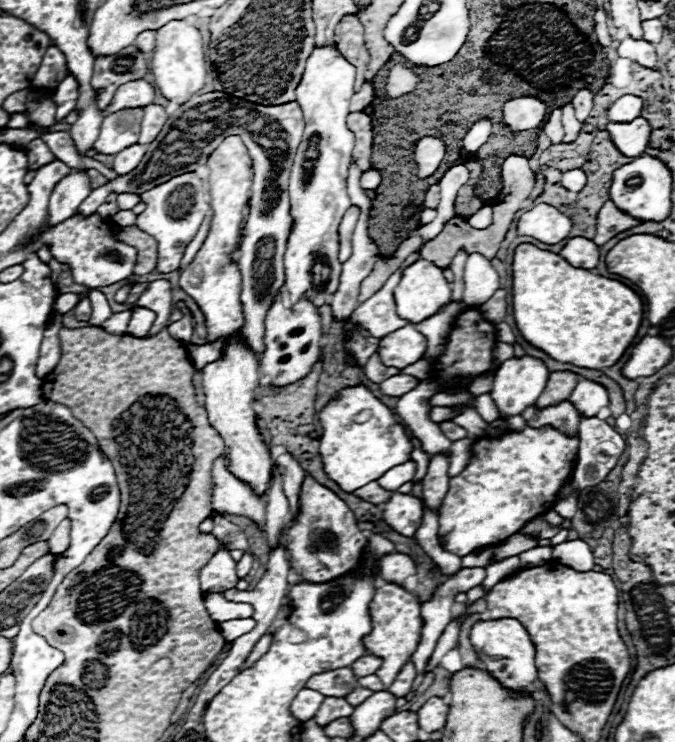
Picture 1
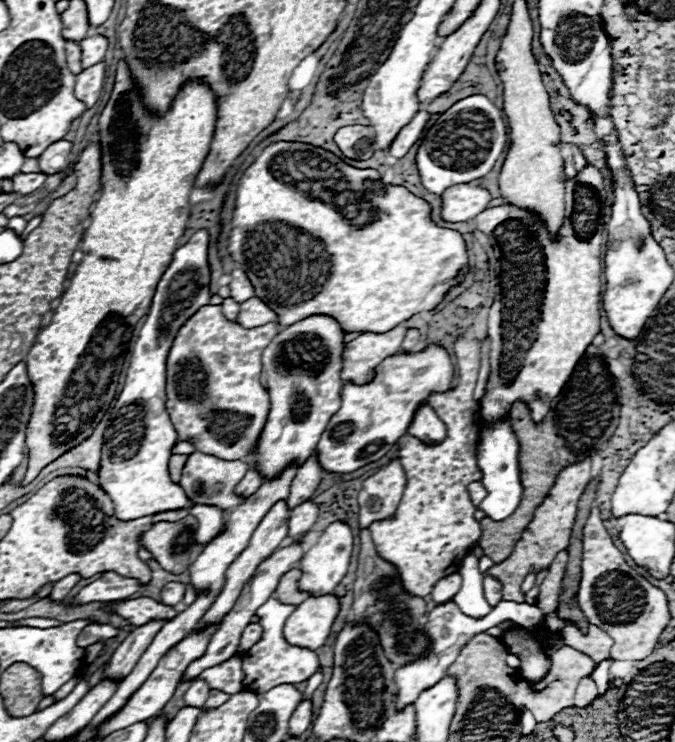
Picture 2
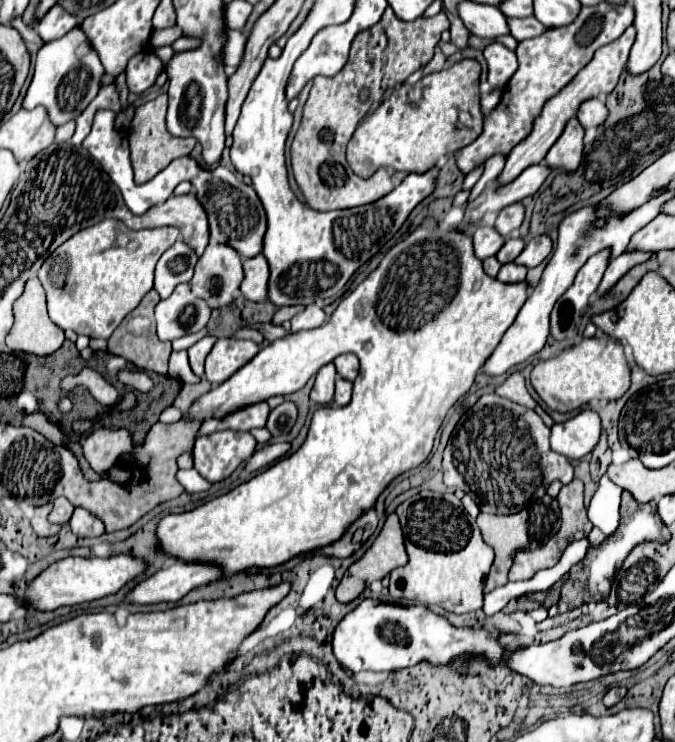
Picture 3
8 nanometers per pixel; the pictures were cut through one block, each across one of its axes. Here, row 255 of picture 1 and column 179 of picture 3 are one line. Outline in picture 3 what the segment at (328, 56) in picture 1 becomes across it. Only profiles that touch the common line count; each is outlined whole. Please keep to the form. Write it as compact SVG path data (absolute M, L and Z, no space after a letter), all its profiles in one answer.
M188 284L176 286L174 294L156 306L156 324L160 340L176 340L188 332L202 330L210 320L210 306L194 298Z

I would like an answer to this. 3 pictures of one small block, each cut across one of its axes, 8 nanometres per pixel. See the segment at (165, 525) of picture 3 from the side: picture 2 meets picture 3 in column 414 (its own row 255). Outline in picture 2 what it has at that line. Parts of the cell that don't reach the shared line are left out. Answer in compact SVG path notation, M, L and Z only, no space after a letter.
M272 142L244 170L244 174L238 182L234 208L232 208L232 220L230 220L232 230L228 236L228 250L230 250L232 260L236 260L244 268L246 276L250 278L250 282L254 286L254 294L278 314L278 324L290 326L308 316L324 314L324 316L332 316L342 326L344 332L386 332L386 330L392 330L396 324L408 320L412 314L418 314L422 310L434 310L436 304L442 300L442 296L456 282L460 270L464 270L468 266L466 244L464 244L460 232L432 224L428 214L430 214L428 202L410 194L402 186L384 184L380 174L372 168L366 168L366 170L354 168L354 166L342 162L336 154L332 154L324 148L312 146L312 144Z

